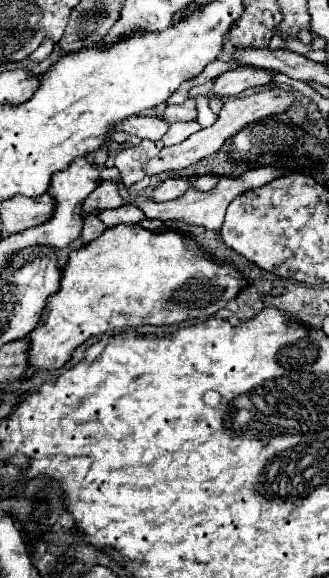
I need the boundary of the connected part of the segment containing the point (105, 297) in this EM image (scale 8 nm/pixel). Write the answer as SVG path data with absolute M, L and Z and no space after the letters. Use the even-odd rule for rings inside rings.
M135 224L111 226L93 242L71 250L61 270L59 290L47 298L37 328L29 332L29 368L57 370L79 344L109 330L207 320L241 288L241 274L231 264L215 262L181 232L151 232Z

